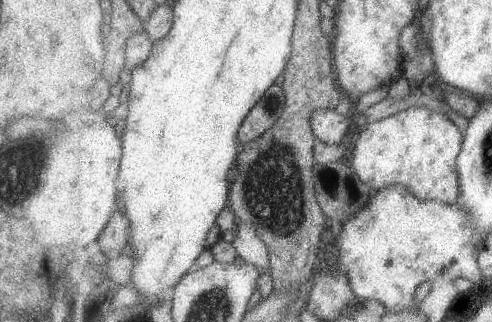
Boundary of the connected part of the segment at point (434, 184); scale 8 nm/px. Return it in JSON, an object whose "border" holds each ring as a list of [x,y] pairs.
{"border":[[[409,107],[381,121],[361,125],[351,164],[373,191],[404,184],[420,199],[453,204],[462,194],[458,156],[465,139],[459,125],[444,112]]]}

